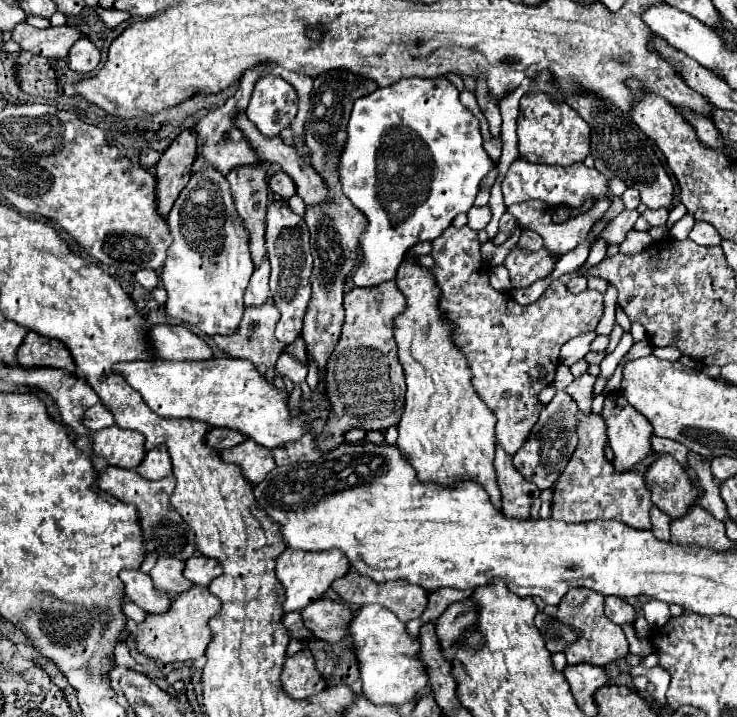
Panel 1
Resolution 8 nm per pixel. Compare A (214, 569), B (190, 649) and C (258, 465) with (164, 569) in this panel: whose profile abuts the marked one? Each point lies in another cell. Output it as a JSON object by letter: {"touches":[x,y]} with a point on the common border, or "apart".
{"A":{"touches":[185,576]},"B":{"touches":[183,591]},"C":"apart"}

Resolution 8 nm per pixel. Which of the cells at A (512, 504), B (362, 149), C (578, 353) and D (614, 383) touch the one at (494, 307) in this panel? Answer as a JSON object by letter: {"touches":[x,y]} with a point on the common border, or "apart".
{"A":{"touches":[504,449]},"B":{"touches":[441,232]},"C":{"touches":[569,340]},"D":"apart"}

